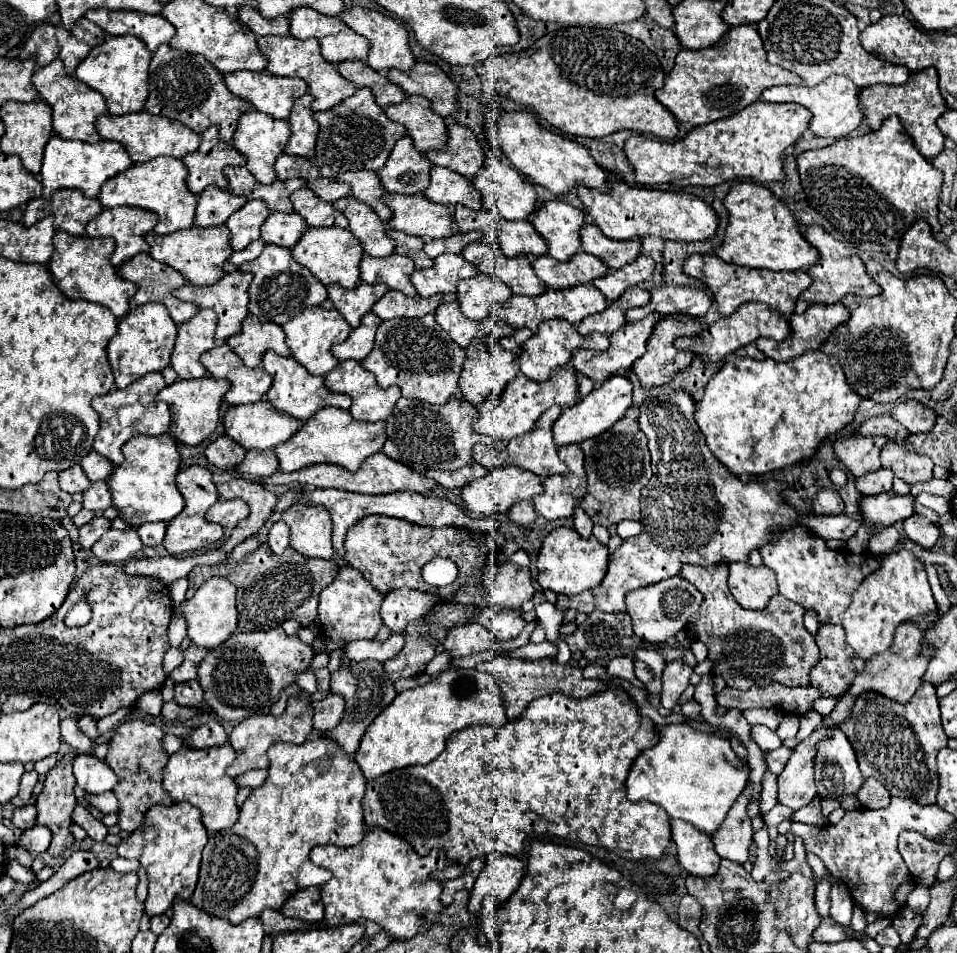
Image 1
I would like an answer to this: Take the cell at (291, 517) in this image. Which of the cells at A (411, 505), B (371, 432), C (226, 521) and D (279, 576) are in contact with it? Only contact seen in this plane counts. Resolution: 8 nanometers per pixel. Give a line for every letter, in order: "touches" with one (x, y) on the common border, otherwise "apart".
A: touches (330, 517)
B: apart
C: apart
D: touches (308, 556)

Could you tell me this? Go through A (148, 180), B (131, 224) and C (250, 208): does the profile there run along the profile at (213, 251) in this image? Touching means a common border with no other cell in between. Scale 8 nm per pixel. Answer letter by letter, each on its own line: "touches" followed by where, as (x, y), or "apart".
A: touches (171, 232)
B: touches (145, 239)
C: touches (229, 237)

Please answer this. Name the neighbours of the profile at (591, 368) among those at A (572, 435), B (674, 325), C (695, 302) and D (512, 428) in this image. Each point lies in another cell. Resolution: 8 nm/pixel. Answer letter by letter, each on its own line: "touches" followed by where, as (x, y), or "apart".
A: touches (607, 378)
B: touches (645, 343)
C: touches (645, 316)
D: touches (573, 367)

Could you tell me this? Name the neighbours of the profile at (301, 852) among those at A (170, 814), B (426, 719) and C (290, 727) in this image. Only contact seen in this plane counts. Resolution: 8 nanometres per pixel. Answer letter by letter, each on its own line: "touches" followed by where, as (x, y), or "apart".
A: touches (200, 866)
B: touches (360, 768)
C: touches (283, 742)

